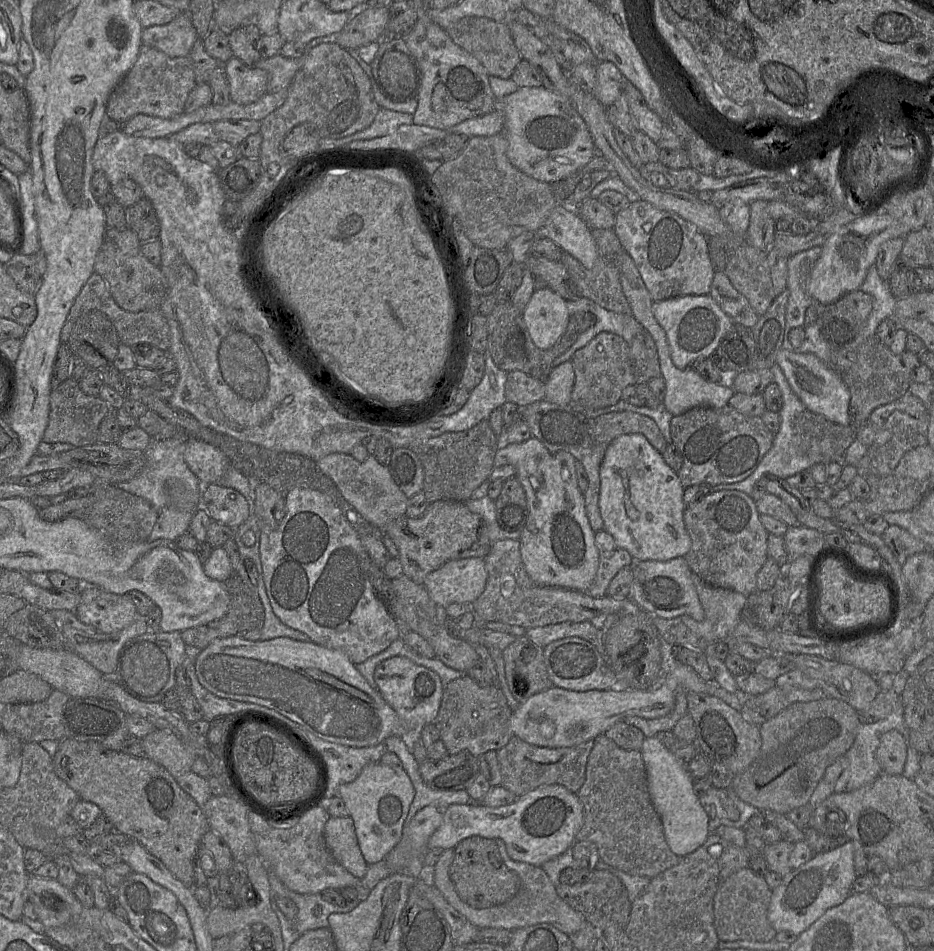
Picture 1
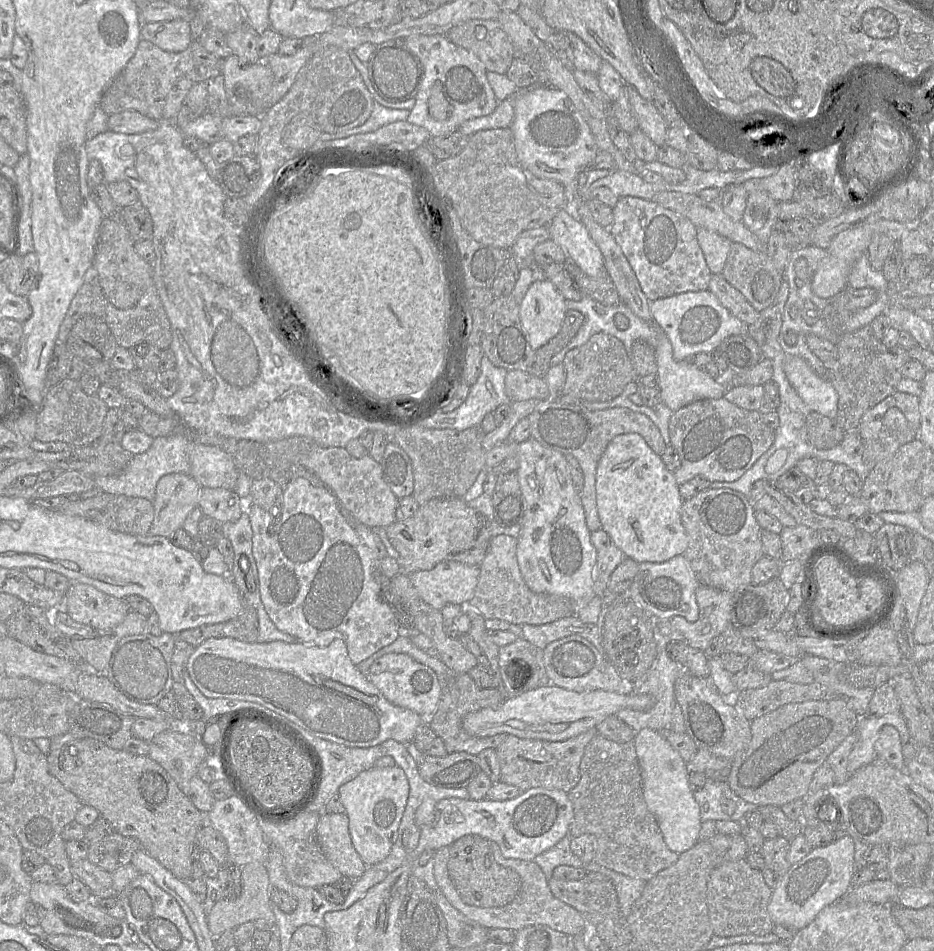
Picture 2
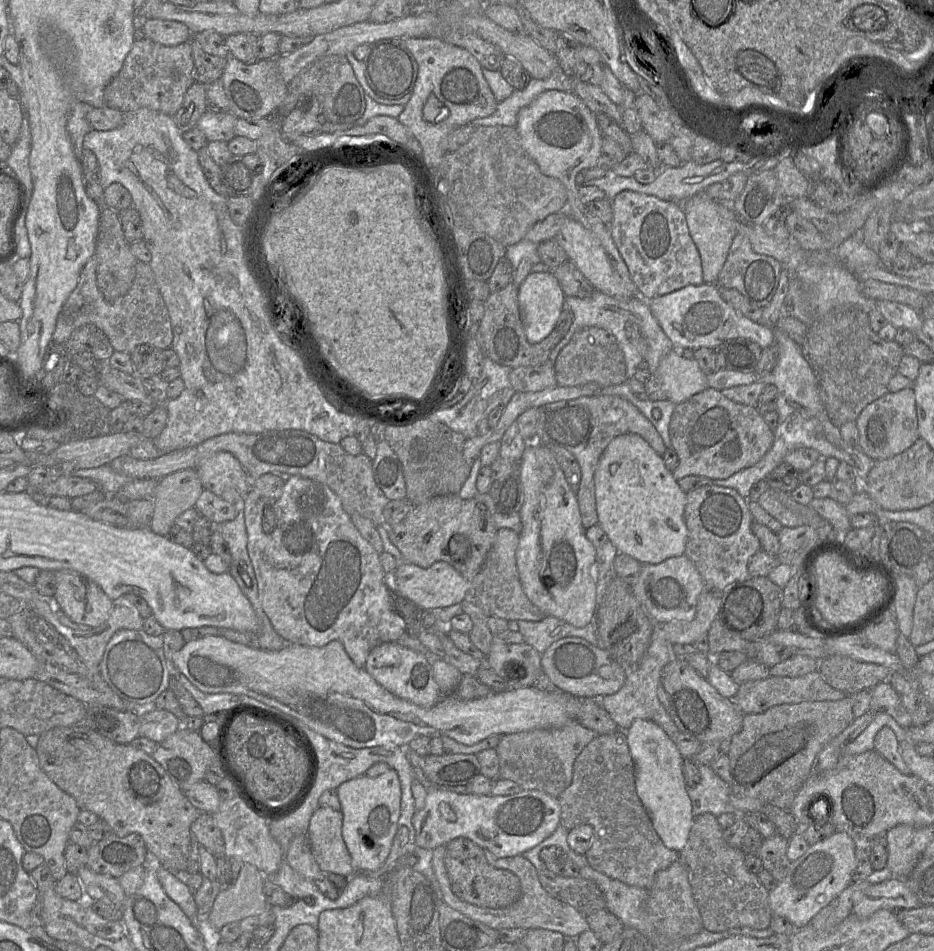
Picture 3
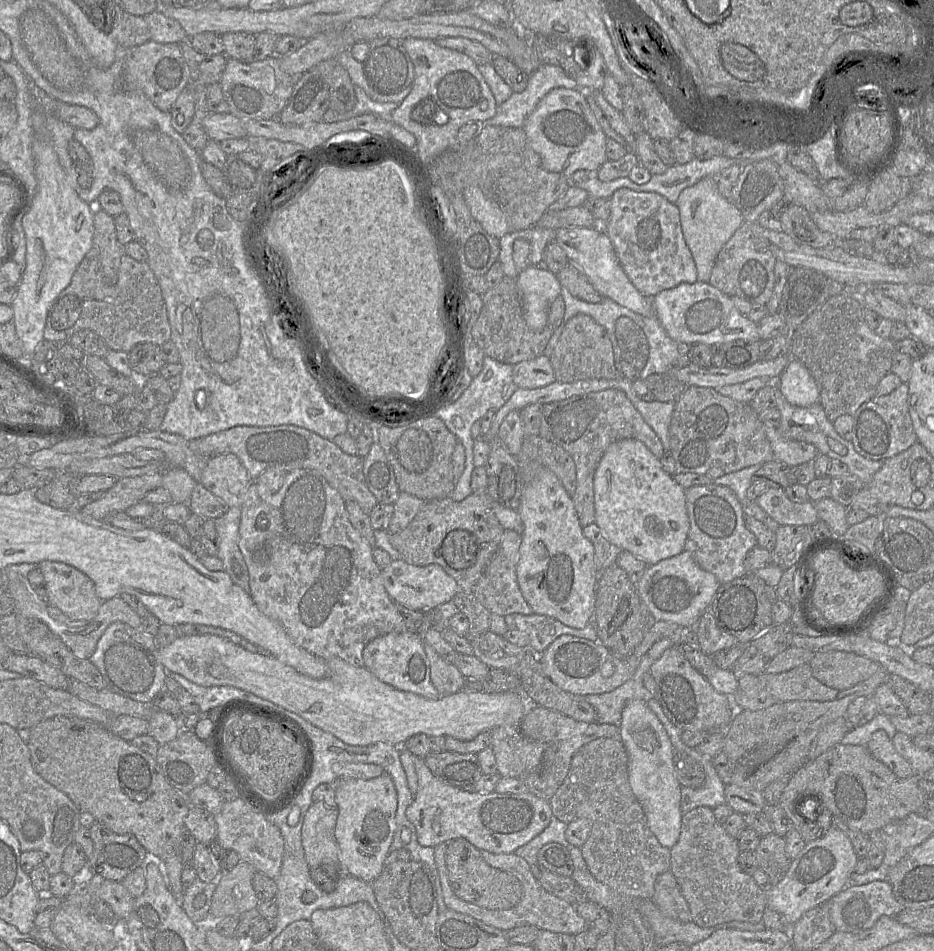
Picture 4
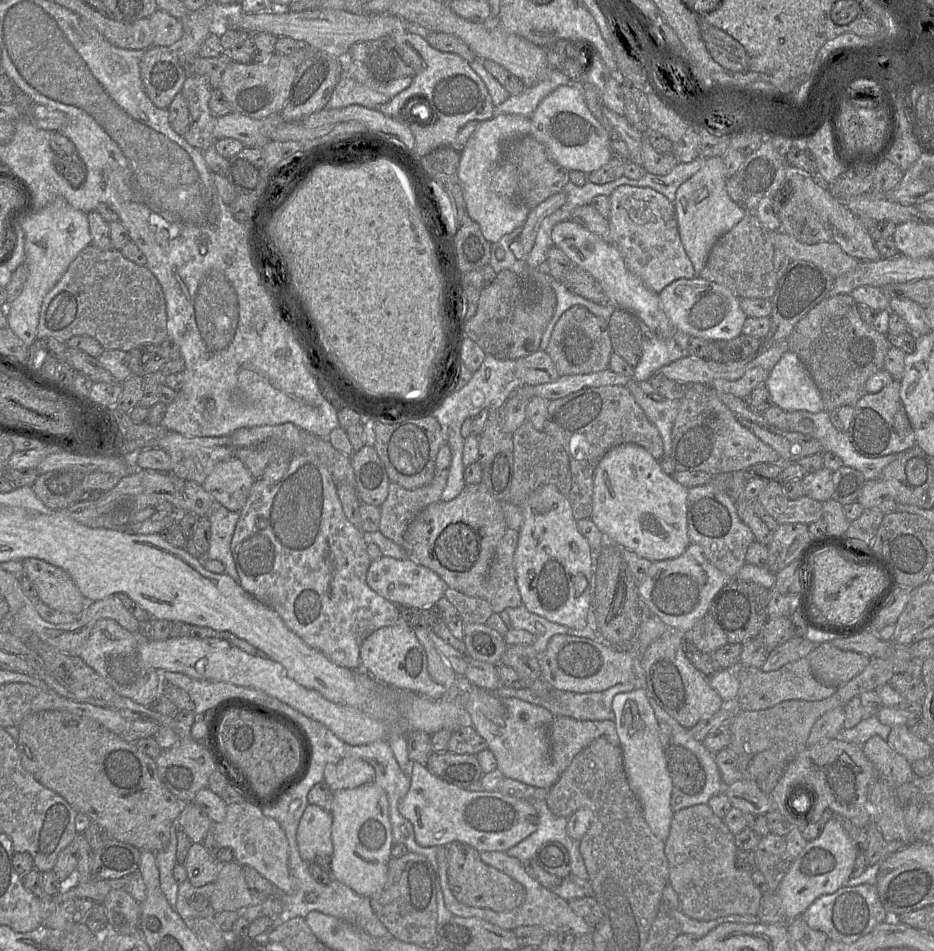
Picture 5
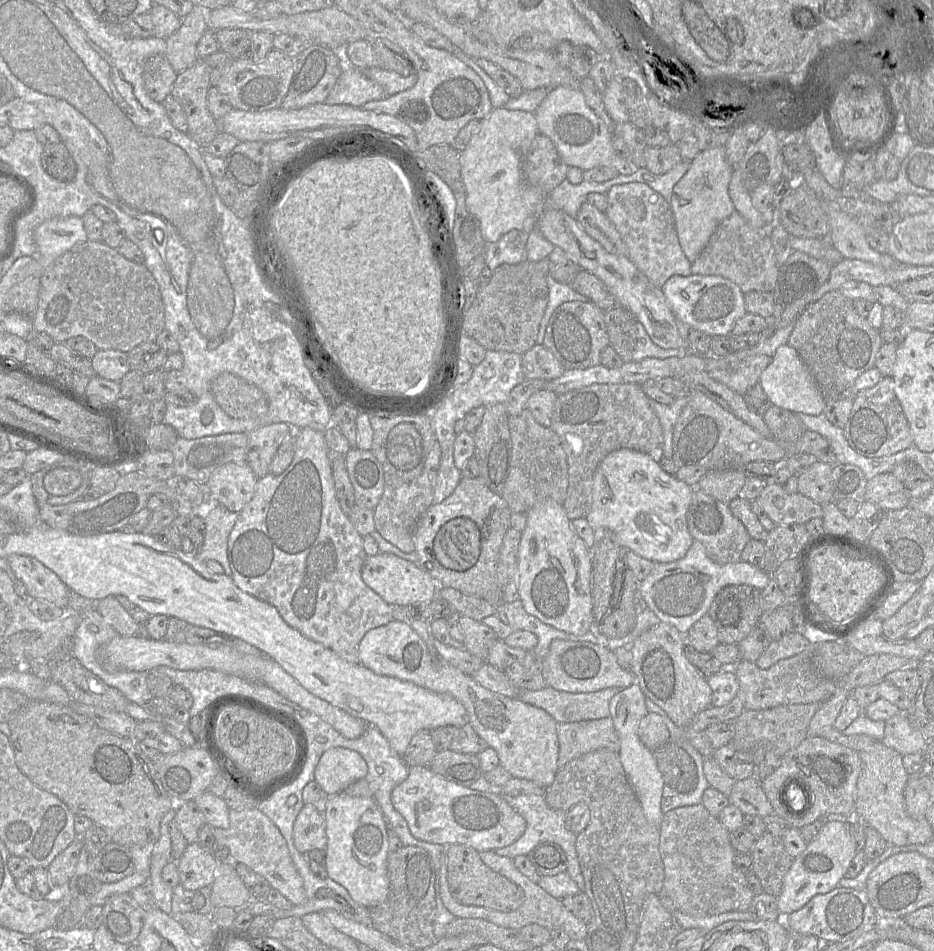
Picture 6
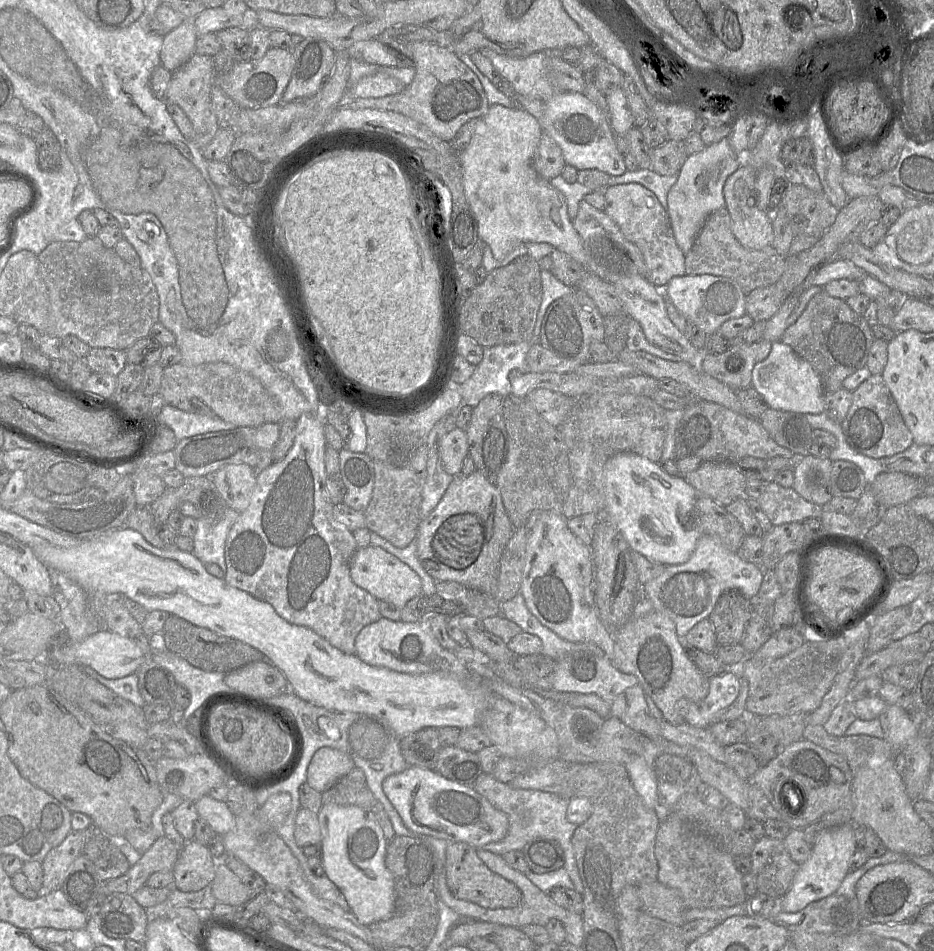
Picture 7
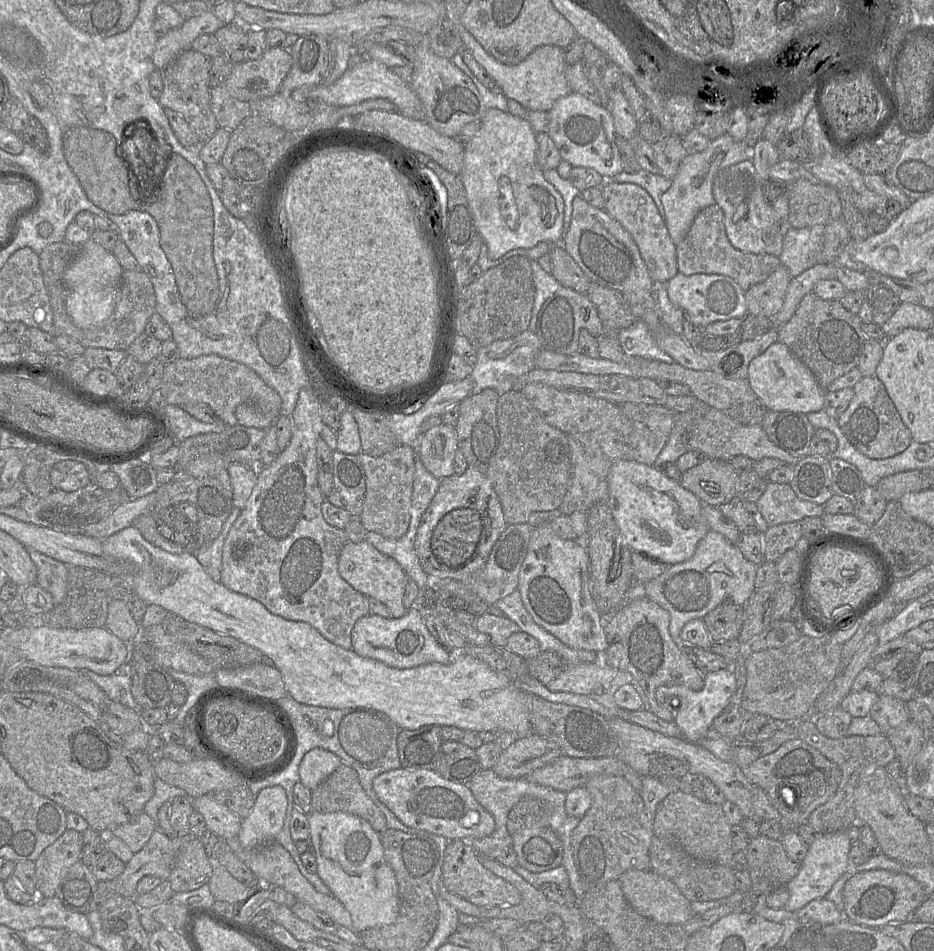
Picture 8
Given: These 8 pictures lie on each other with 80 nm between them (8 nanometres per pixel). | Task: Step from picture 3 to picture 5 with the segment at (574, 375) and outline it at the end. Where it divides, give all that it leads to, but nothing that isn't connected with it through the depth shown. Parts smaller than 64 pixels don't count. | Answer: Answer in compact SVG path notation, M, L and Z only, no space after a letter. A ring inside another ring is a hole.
M574 305L566 310L556 323L546 352L560 376L607 370L613 353L607 322L592 314L586 307Z

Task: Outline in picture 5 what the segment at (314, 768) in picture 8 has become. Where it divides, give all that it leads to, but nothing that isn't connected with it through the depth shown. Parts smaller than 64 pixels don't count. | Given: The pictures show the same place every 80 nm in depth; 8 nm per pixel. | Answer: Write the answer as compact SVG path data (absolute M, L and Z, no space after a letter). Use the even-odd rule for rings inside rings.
M345 757L336 763L327 763L324 768L323 782L332 791L353 789L365 783L373 782L374 768L357 757Z

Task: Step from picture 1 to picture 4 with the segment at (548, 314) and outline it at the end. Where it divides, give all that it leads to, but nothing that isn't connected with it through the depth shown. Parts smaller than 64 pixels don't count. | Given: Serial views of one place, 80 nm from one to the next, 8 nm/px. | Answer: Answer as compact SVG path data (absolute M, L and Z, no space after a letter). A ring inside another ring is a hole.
M528 266L517 277L523 317L533 331L545 328L550 304L560 295L561 284L549 270Z

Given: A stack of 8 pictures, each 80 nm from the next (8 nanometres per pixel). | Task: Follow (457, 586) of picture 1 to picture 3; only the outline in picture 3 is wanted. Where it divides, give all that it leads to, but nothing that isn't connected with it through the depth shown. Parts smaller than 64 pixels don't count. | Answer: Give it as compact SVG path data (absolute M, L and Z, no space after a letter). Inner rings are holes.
M400 562L389 578L391 591L397 592L422 610L440 610L460 604L465 599L471 583L446 562L436 562L429 568Z

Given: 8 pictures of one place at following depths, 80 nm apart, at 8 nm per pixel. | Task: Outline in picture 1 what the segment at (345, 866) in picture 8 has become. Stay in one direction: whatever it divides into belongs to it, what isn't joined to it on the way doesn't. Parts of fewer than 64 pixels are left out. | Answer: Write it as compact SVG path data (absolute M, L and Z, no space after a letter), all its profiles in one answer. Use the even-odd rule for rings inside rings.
M370 763L354 781L342 784L337 794L353 819L358 845L367 864L383 860L402 838L403 825L415 795L407 772L401 764Z

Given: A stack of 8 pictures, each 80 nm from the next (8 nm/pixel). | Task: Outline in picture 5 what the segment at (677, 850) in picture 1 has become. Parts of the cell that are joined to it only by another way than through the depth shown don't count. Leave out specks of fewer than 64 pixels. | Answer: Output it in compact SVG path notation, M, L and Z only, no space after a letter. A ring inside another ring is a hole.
M637 687L630 692L616 694L612 700L612 710L628 784L641 803L644 818L651 831L665 841L674 814L670 805L674 786L667 770L665 748L659 739L659 721L648 702L646 690Z

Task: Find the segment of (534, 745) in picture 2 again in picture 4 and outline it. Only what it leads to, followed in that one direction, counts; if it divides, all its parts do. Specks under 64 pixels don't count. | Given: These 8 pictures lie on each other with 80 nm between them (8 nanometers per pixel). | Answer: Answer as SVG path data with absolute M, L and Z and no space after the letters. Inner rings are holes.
M534 706L519 725L519 731L526 737L539 741L544 745L543 760L540 770L530 773L521 779L533 795L549 801L565 780L575 753L590 741L601 738L620 739L619 727L608 723L586 723L575 720L560 712Z

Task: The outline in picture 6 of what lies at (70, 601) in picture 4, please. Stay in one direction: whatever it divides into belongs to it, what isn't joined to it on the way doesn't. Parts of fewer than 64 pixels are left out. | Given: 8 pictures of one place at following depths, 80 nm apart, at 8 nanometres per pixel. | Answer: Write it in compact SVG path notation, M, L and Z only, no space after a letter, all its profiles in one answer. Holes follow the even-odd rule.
M13 554L7 561L14 579L24 583L31 598L68 609L70 590L56 573L30 556Z

